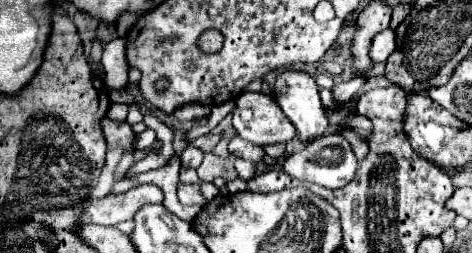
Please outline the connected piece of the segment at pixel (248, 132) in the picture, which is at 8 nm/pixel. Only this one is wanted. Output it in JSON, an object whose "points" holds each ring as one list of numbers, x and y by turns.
{"points":[[242,92,236,98,232,124,240,138,256,146,286,144,296,136,294,124,284,116,280,106,260,92]]}

